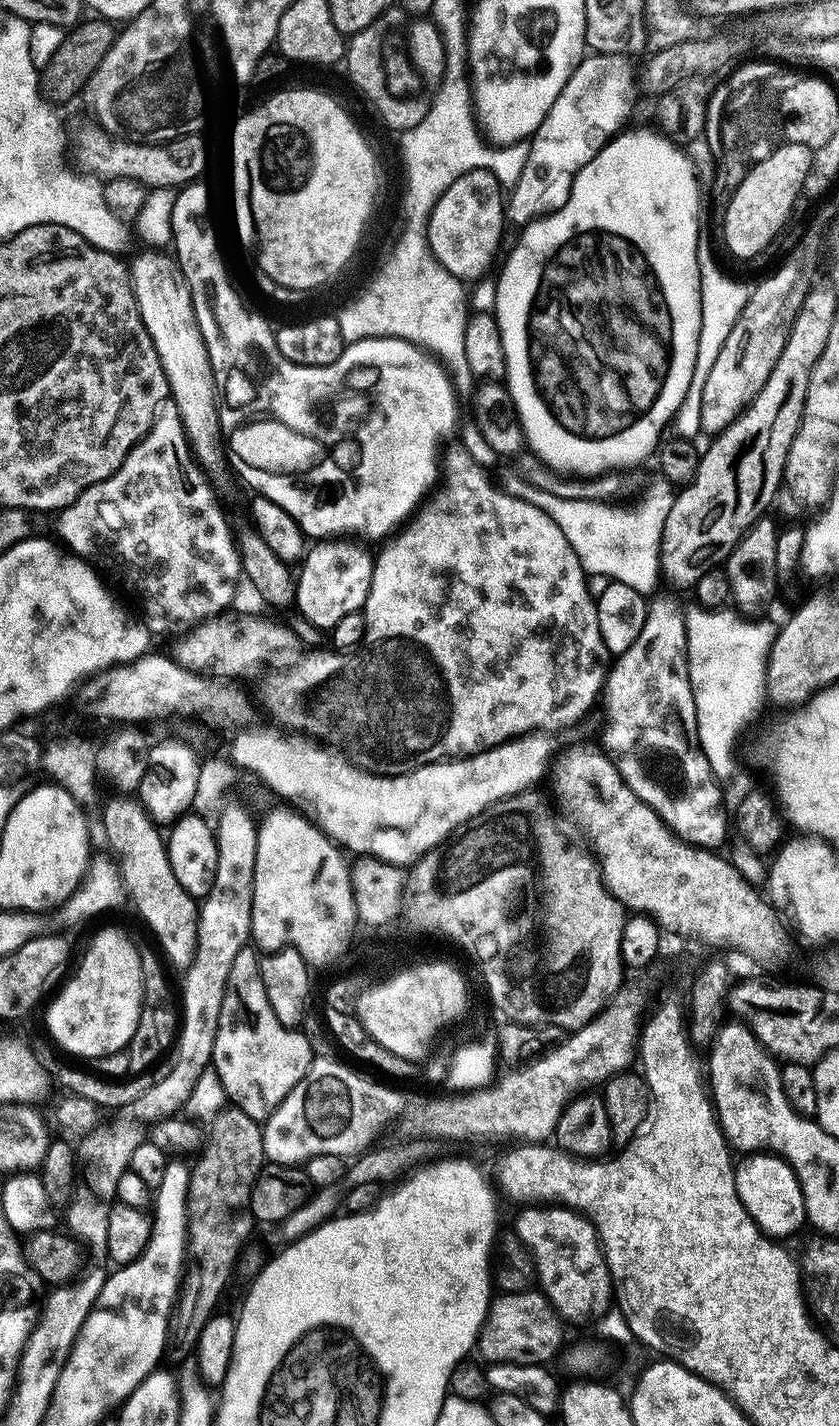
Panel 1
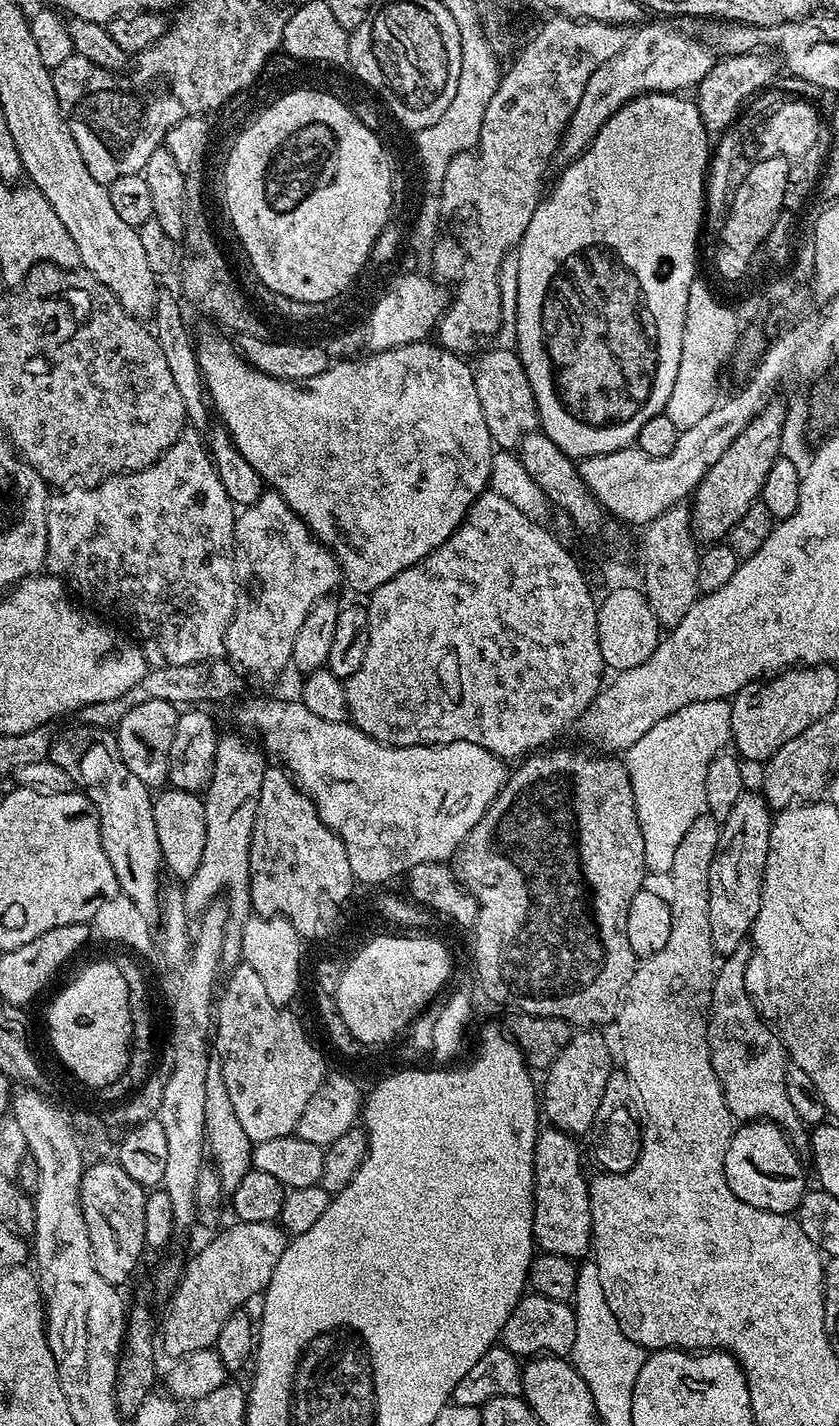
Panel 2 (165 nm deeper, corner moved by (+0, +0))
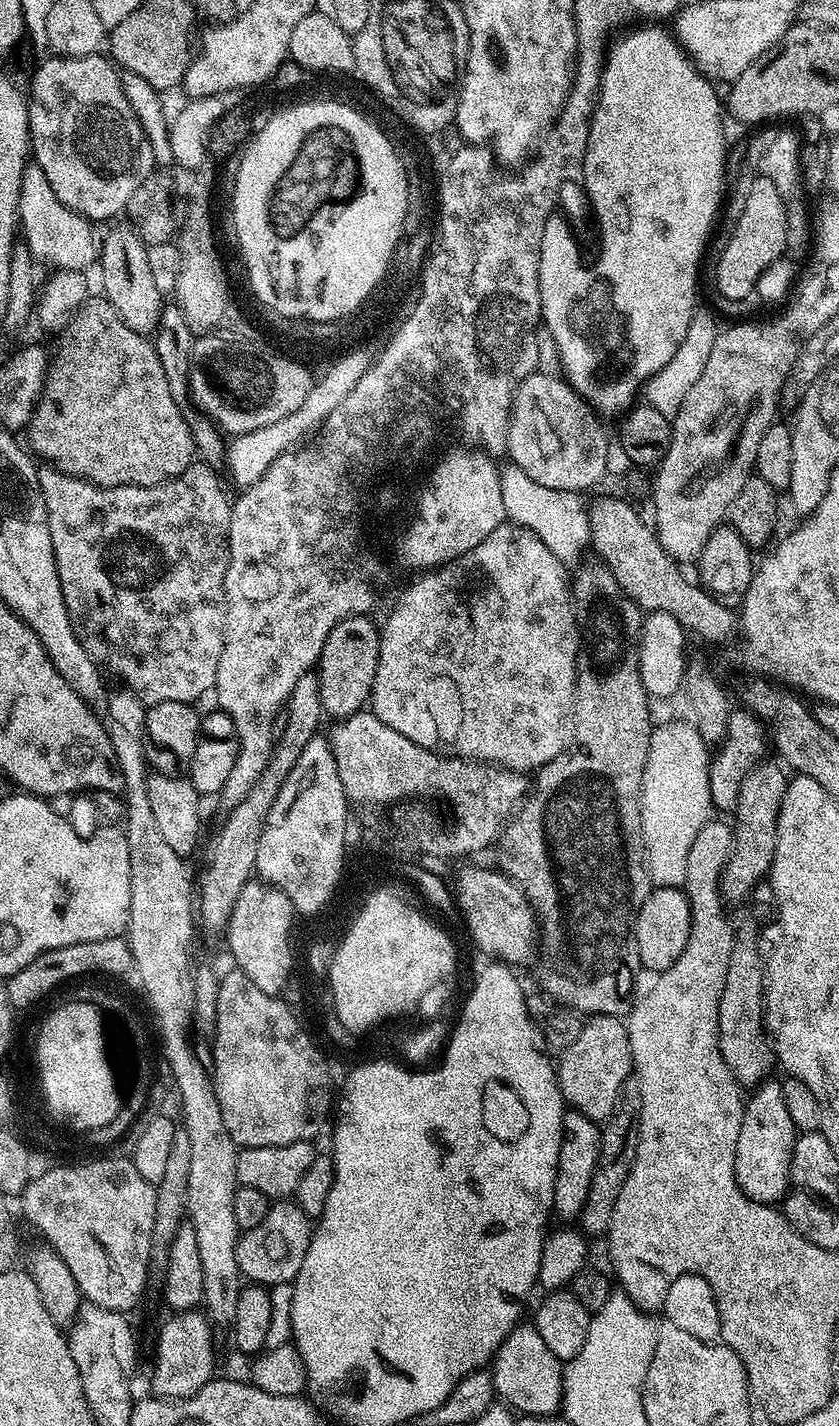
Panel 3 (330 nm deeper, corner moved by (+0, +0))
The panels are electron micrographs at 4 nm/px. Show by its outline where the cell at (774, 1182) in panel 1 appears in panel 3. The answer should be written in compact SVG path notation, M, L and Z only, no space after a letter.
M769 1078L755 1089L753 1096L747 1097L742 1114L742 1130L738 1130L738 1146L734 1158L734 1172L740 1189L759 1204L775 1205L783 1201L790 1191L790 1158L794 1154L794 1142L798 1129L790 1122L790 1114L786 1111L786 1102L782 1102L780 1093L781 1081Z

